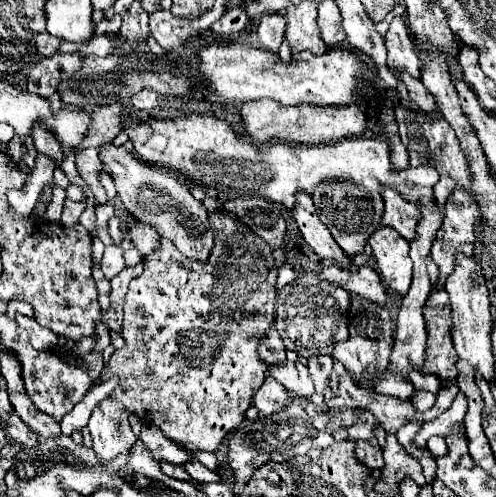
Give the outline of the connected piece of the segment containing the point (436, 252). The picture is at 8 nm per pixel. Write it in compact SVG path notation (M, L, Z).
M458 187L446 201L446 215L444 215L444 221L442 221L442 227L440 231L436 233L436 239L434 239L434 245L432 245L432 261L438 265L440 270L440 276L438 282L432 285L431 292L435 290L443 289L447 277L454 270L454 263L456 263L456 253L464 253L466 257L472 257L472 245L474 245L474 223L480 219L480 209L478 209L478 203L476 199L466 193L462 187Z

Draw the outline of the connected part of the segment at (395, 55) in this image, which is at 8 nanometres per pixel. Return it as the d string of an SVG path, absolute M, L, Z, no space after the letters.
M396 17L390 23L386 33L386 49L388 49L388 67L400 79L402 73L420 79L420 59L416 55L416 45L412 43L412 35L408 35L406 21Z

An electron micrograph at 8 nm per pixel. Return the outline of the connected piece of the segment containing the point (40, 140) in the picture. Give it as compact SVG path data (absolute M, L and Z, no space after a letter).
M36 125L34 131L32 131L32 139L34 139L34 147L36 147L38 153L50 155L50 157L56 161L58 167L62 165L62 161L64 161L62 147L60 147L60 143L56 141L56 137L54 137L50 131L46 131L44 127Z

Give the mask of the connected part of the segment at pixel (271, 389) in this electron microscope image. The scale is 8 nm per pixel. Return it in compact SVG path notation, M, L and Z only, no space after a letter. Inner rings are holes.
M270 375L266 377L264 385L256 391L254 395L254 407L264 413L264 415L272 415L278 413L286 407L290 395L288 391L282 387L282 383L278 383L276 379L272 379Z

